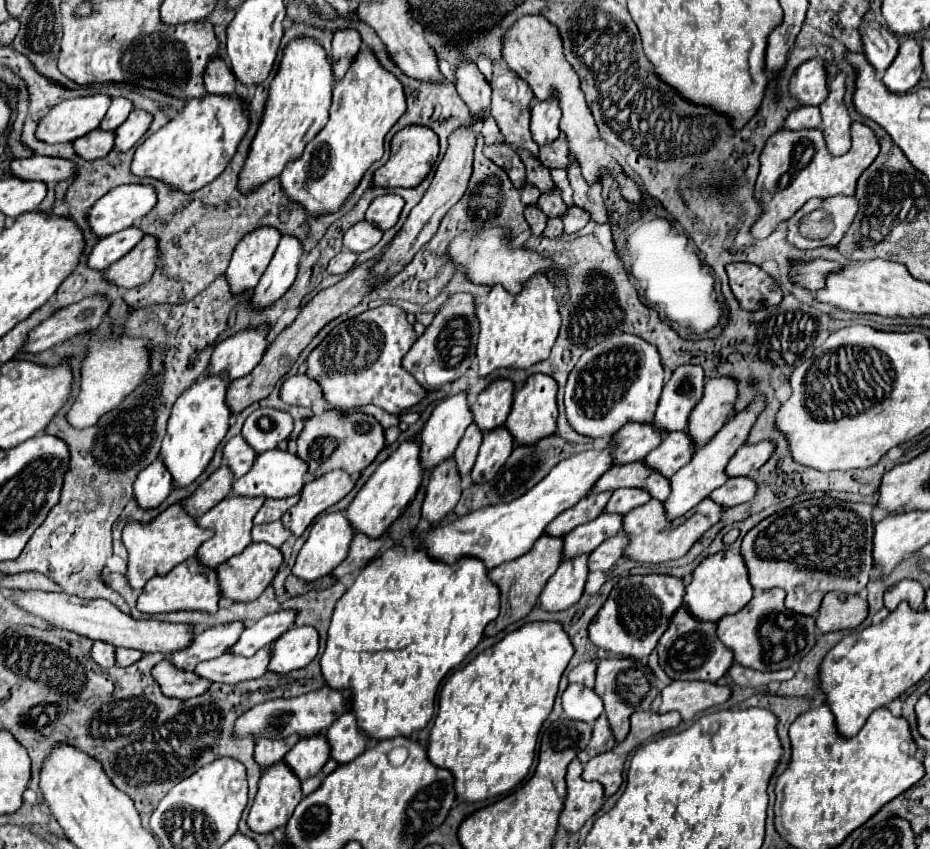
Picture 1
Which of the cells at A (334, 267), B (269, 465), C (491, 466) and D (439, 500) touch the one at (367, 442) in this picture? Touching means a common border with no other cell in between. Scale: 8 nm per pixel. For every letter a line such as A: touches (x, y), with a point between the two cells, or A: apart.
A: apart
B: touches (304, 461)
C: apart
D: apart

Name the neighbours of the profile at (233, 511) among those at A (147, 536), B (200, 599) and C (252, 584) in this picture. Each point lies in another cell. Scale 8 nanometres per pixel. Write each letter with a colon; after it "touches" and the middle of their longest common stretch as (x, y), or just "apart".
A: touches (207, 539)
B: touches (204, 564)
C: touches (233, 556)

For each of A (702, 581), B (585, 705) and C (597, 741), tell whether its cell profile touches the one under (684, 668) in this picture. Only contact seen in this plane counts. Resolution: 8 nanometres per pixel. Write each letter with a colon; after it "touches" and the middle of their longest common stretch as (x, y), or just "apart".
A: touches (695, 615)
B: apart
C: apart

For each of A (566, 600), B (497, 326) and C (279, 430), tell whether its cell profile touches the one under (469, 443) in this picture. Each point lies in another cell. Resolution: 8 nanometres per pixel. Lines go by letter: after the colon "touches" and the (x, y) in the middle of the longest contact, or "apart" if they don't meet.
A: apart
B: apart
C: apart

